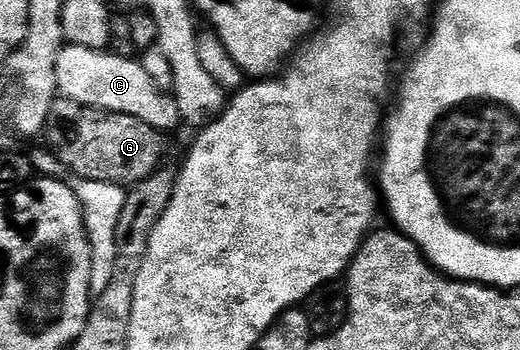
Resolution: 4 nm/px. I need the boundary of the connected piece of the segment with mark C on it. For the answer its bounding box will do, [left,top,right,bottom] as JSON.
[56,46,182,133]

